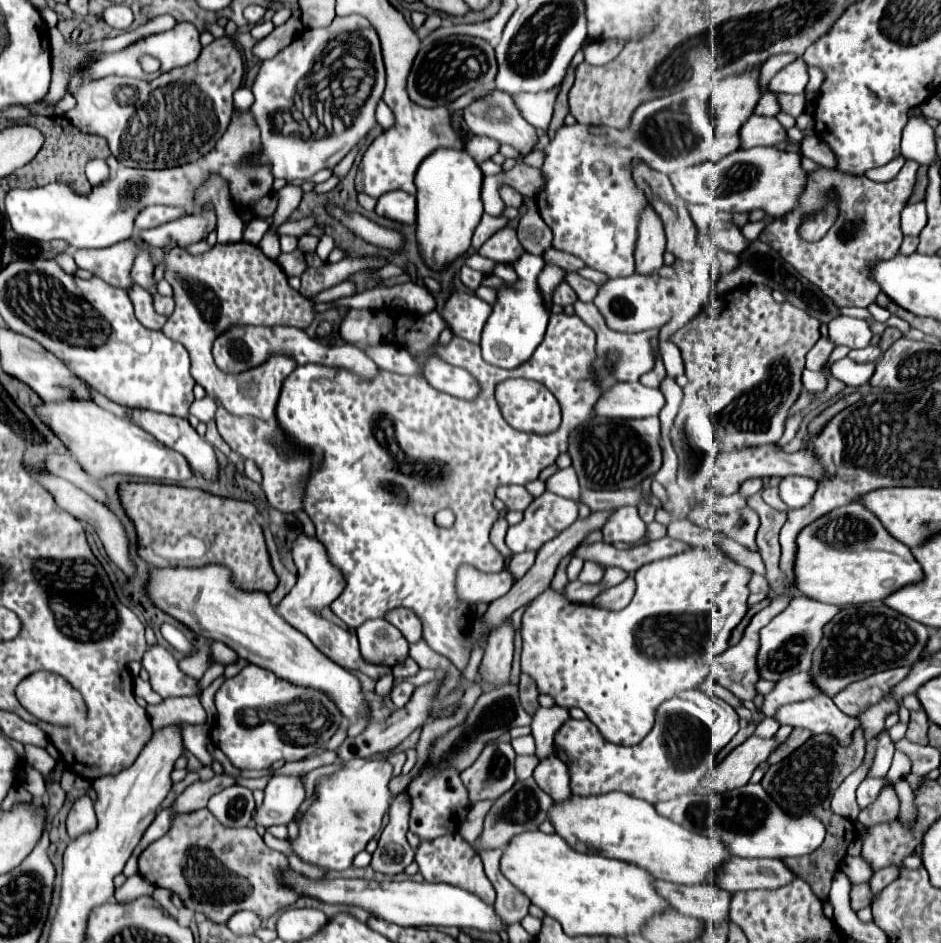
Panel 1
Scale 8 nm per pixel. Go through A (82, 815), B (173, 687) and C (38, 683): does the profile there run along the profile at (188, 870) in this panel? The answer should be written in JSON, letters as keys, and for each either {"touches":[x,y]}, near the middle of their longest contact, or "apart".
{"A":"apart","B":"apart","C":"apart"}

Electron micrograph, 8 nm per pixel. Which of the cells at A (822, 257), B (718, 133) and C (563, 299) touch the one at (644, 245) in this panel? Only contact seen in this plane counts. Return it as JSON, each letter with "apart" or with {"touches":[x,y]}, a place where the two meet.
{"A":"apart","B":{"touches":[636,237]},"C":"apart"}

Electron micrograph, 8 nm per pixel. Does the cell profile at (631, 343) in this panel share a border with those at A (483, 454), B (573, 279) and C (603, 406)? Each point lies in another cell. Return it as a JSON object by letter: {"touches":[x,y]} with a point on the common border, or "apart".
{"A":{"touches":[591,328]},"B":{"touches":[584,302]},"C":{"touches":[625,381]}}

